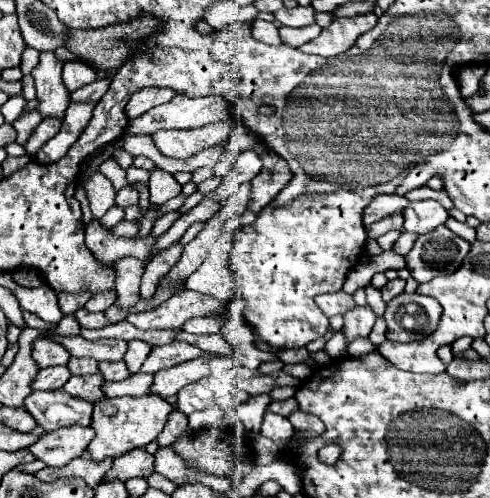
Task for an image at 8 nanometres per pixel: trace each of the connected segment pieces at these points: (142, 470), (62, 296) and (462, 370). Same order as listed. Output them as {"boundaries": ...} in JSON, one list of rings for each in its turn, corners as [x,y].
{"boundaries":[[[[132,450],[120,458],[114,458],[112,468],[106,472],[104,480],[120,480],[126,482],[130,478],[142,476],[148,478],[154,472],[154,456],[146,450]]],[[[60,292],[57,296],[60,310],[66,316],[72,314],[72,312],[76,312],[78,308],[82,308],[90,300],[90,294],[68,294],[68,292]]],[[[454,360],[448,365],[446,372],[456,379],[470,381],[470,363]]]]}

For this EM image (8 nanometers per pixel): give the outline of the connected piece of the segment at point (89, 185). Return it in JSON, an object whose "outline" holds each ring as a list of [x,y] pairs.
{"outline":[[[94,172],[86,180],[86,194],[88,194],[90,210],[92,210],[94,218],[102,218],[114,206],[116,190],[114,190],[112,182],[102,172]]]}

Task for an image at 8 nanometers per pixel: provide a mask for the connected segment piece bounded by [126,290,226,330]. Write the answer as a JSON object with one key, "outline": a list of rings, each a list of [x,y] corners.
{"outline":[[[180,290],[170,296],[166,304],[160,304],[150,312],[130,314],[126,320],[140,330],[180,329],[186,320],[194,316],[214,316],[222,314],[224,310],[226,304],[222,304],[222,300],[214,300],[212,296],[204,296],[192,290]]]}

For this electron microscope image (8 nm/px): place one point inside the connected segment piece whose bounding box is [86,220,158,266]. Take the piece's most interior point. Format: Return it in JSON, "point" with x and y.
{"point":[107,247]}

